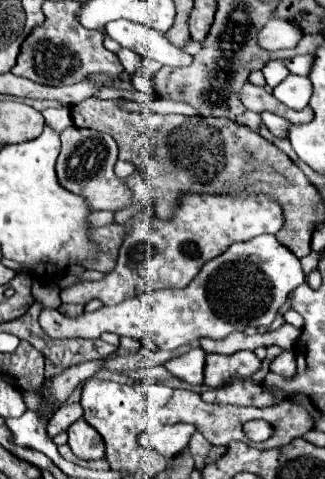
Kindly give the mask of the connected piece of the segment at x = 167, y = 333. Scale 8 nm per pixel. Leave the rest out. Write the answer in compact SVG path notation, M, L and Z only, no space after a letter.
M262 234L254 240L232 244L222 256L204 264L186 288L140 294L116 306L82 312L76 318L64 316L57 309L43 309L39 324L51 338L100 338L104 332L114 332L136 340L148 336L160 350L176 350L204 336L218 340L248 326L270 326L288 294L302 282L306 282L306 276L300 260L284 248L276 236Z

